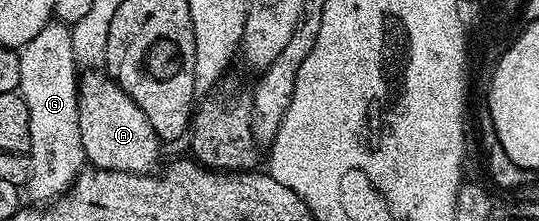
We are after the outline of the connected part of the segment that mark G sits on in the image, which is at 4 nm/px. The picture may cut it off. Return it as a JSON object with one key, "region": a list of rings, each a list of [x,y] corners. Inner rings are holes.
{"region":[[[53,19],[19,53],[21,79],[18,94],[29,111],[31,174],[25,193],[35,203],[50,203],[71,188],[75,177],[85,168],[81,127],[79,126],[79,79],[73,39],[68,26]]]}

